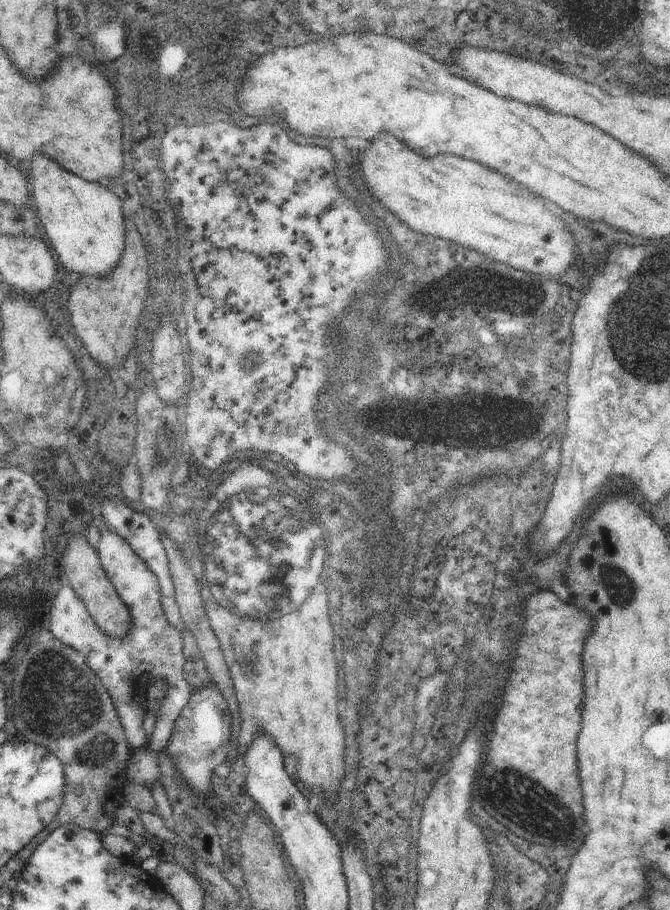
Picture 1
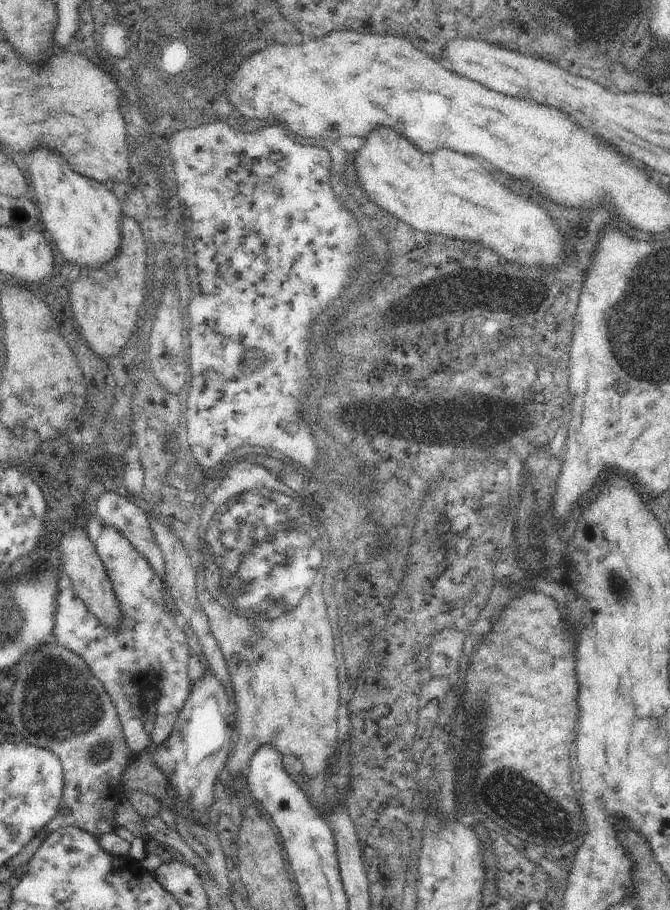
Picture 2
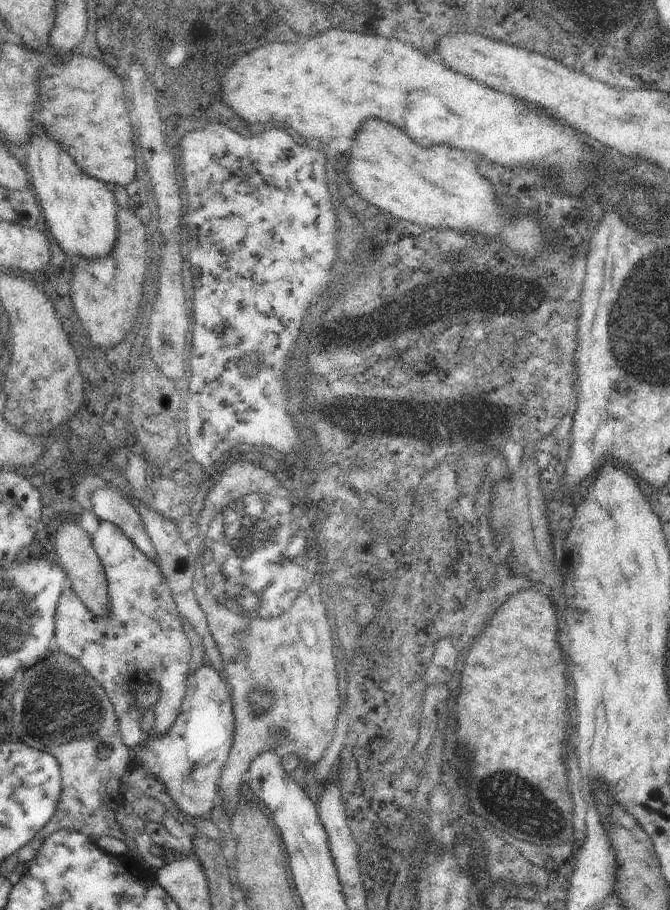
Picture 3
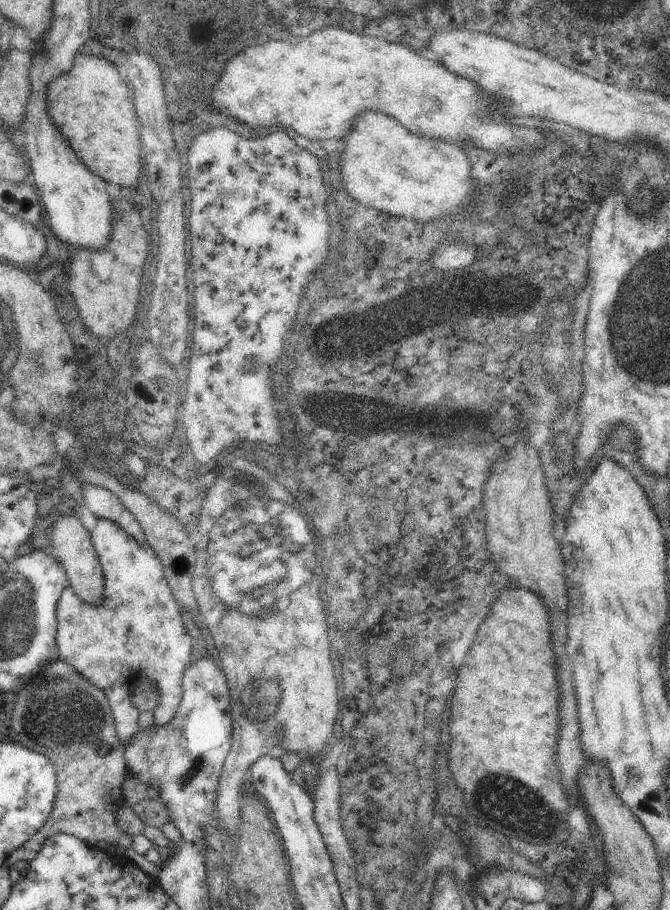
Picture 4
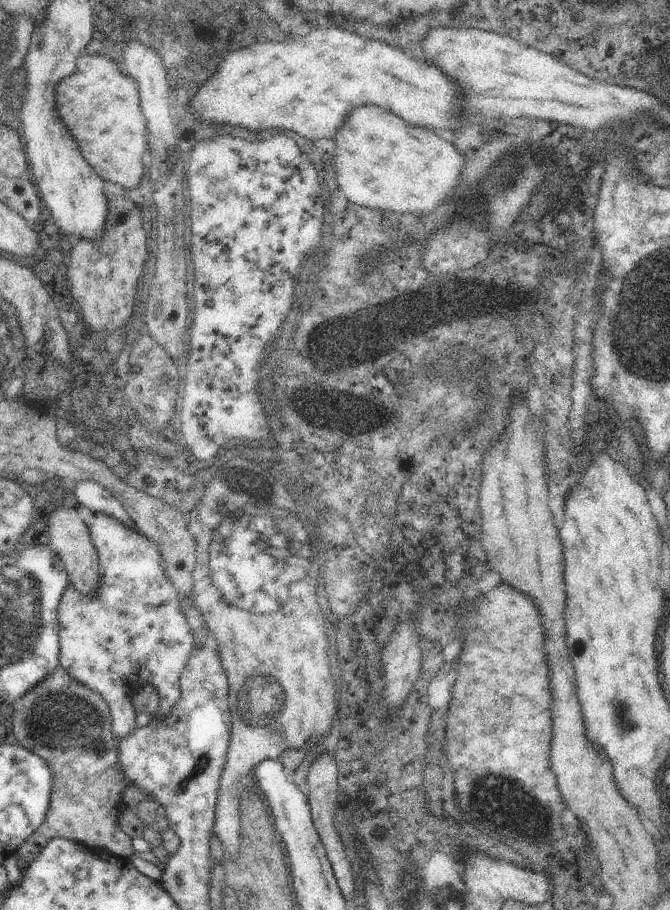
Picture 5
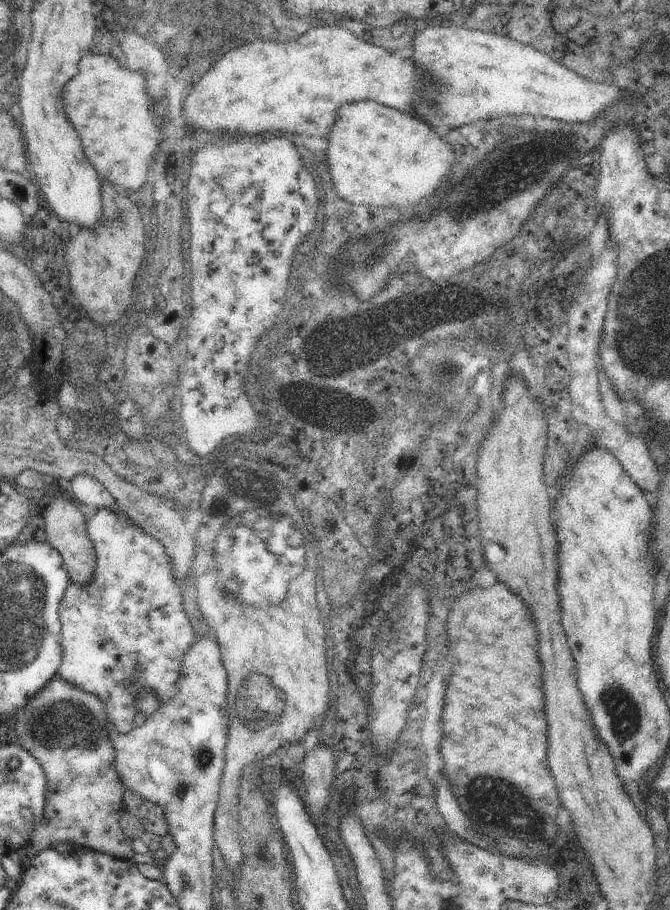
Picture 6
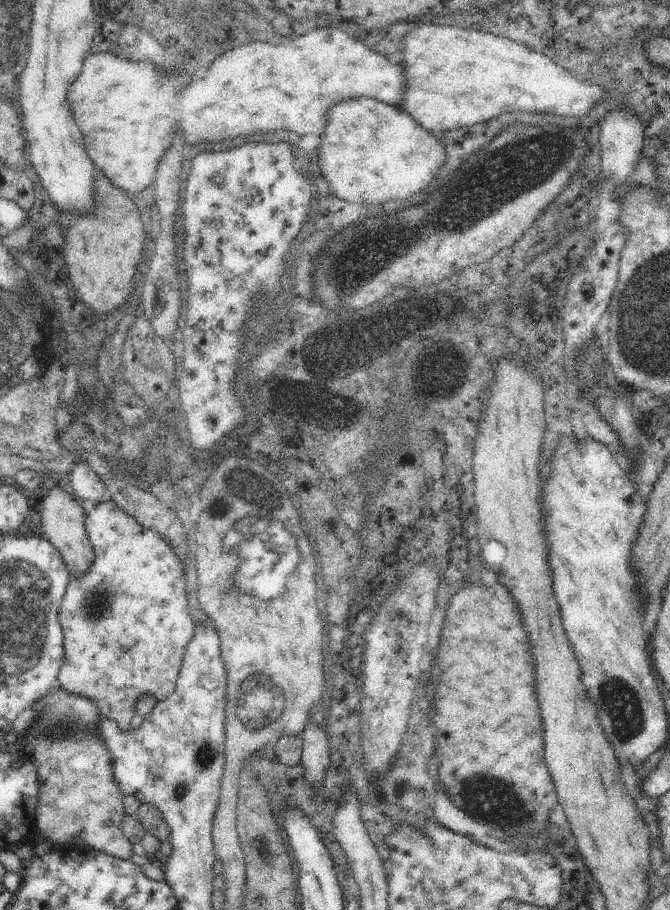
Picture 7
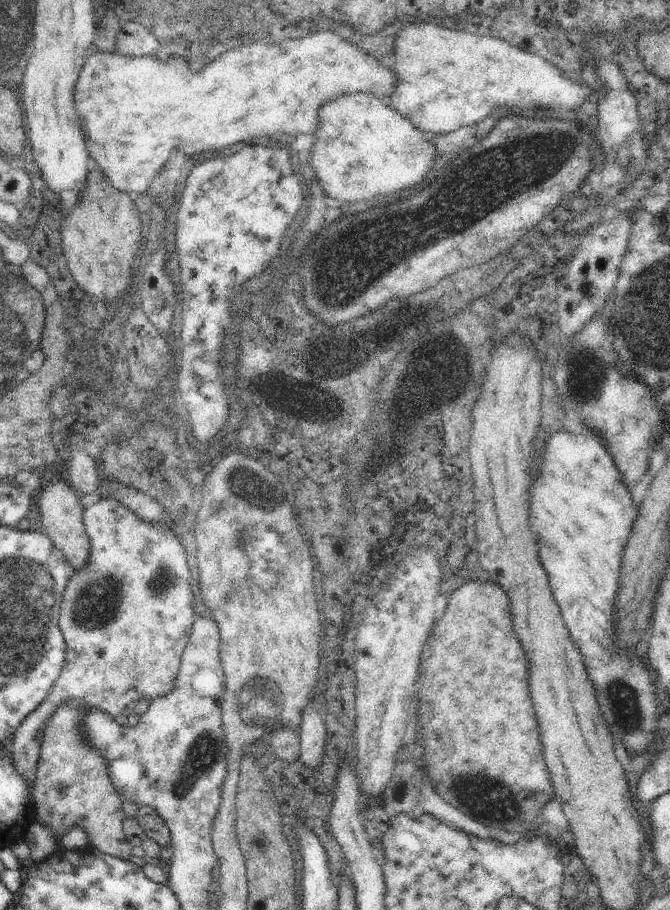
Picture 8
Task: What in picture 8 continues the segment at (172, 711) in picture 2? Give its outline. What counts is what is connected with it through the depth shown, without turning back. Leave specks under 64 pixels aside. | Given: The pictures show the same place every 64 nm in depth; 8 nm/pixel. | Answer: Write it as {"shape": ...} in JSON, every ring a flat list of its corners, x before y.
{"shape":[[113,495,95,500,82,514,86,534,90,537,90,556,84,568,75,570,63,594,59,626,66,644,66,662,60,676,46,700,31,712,15,732,10,749,12,766,20,774,30,790,34,788,42,732,56,710,71,698,79,698,89,707,110,714,124,725,135,712,136,703,142,698,154,700,168,694,175,686,181,667,185,646,196,619,193,611,194,596,190,596,191,575,186,562,187,533,167,524,148,524,136,512,128,510]]}

